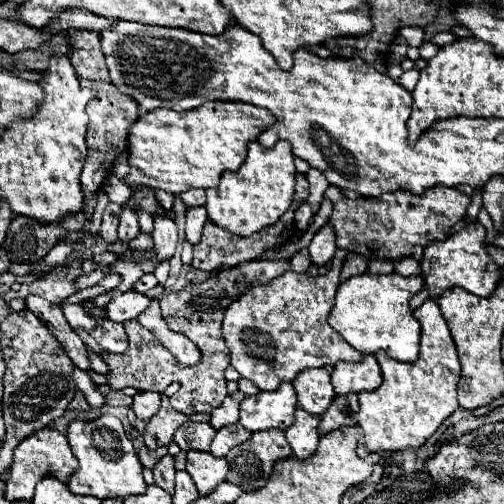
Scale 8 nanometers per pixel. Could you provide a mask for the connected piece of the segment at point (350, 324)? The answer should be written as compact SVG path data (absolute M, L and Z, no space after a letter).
M399 273L391 275L355 275L349 281L341 283L335 295L335 307L329 315L329 325L357 351L365 355L375 355L377 351L385 351L389 357L399 359L399 361L415 361L419 357L419 335L421 335L421 325L413 317L413 309L409 307L411 297L425 287L425 279L421 275L415 277L403 277Z

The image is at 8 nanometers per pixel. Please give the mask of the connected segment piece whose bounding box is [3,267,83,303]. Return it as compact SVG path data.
M57 267L53 273L41 277L39 281L31 284L22 284L18 291L9 290L3 295L6 301L16 298L26 298L29 294L45 297L51 303L61 303L65 297L77 293L75 281L83 275L83 269L65 269Z

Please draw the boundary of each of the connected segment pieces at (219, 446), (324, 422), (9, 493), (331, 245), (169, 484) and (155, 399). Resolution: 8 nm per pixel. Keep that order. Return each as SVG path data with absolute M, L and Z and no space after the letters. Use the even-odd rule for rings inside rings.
M233 423L223 427L221 431L217 431L213 445L211 445L211 455L215 457L225 457L227 451L231 451L231 447L237 447L239 443L247 441L251 437L251 431L243 429L241 423Z
M341 395L337 397L331 407L327 409L327 415L323 415L319 423L319 435L327 435L339 427L355 425L359 413L359 401L357 395Z
M51 427L39 429L17 445L15 457L13 457L13 463L11 463L11 469L9 469L9 481L7 481L5 497L9 501L31 501L33 499L33 489L41 479L51 475L51 477L59 479L61 483L67 483L69 477L77 469L79 469L79 463L71 453L67 437L61 435L59 431L51 429Z
M325 225L321 227L321 231L313 237L311 245L309 245L309 257L311 257L311 263L317 265L317 267L323 267L327 265L333 255L335 255L335 233L331 231L331 225Z
M165 455L153 469L155 475L155 485L159 485L163 491L173 495L175 491L175 467L173 467L173 457Z
M139 391L135 397L133 397L133 413L137 419L143 419L143 421L149 421L157 411L159 411L159 405L161 405L161 393L153 393L153 391Z

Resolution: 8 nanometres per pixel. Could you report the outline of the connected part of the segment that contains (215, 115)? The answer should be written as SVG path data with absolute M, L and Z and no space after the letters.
M235 101L203 103L201 107L183 113L171 109L147 113L133 123L129 133L131 171L125 177L125 183L141 183L175 195L193 187L217 187L221 173L237 171L245 163L247 143L257 141L271 123L275 123L275 117L267 109Z

